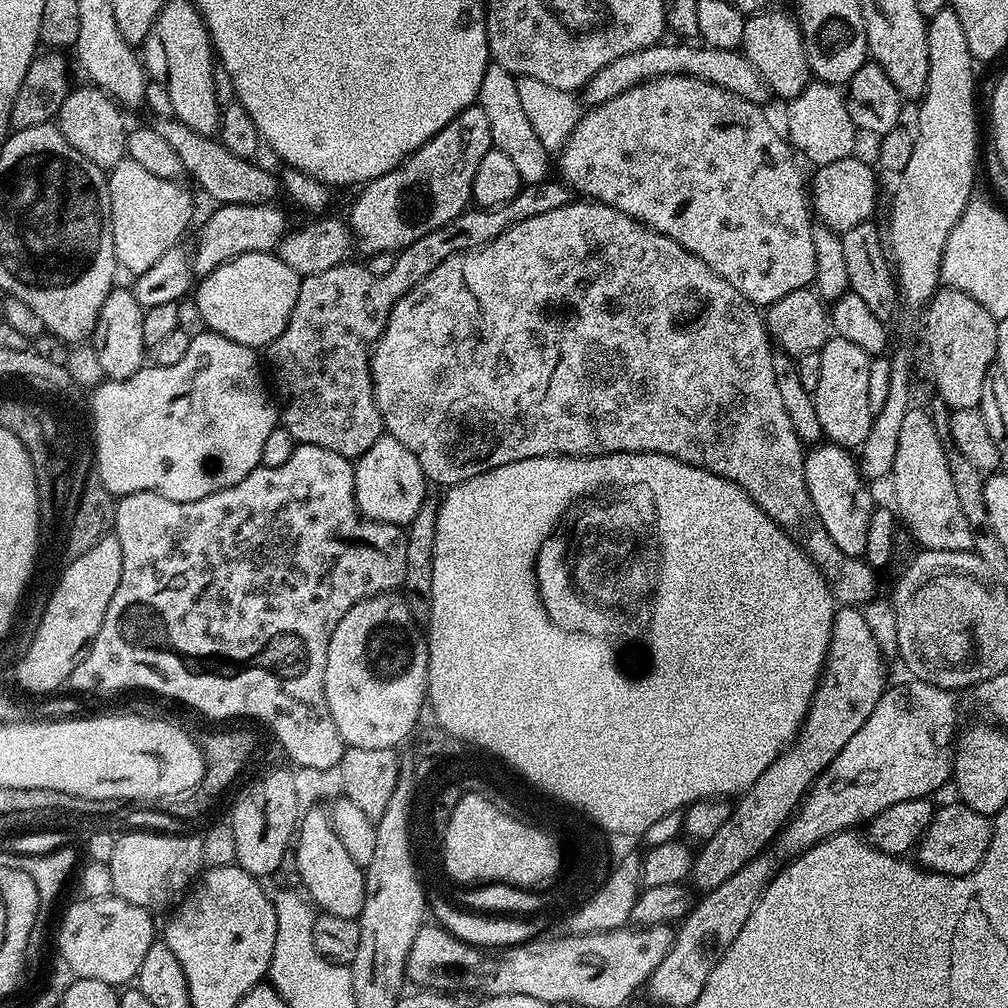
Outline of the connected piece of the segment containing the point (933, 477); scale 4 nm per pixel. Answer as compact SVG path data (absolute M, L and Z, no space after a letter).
M912 406L906 418L902 418L890 483L896 495L895 511L903 523L905 520L912 527L921 549L930 552L972 551L970 522L966 522L966 514L962 514L962 506L958 503L958 490L954 490L954 482L950 479L946 444L934 426L931 411L924 409L923 412Z

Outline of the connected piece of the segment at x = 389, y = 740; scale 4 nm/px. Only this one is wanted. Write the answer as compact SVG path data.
M403 595L368 596L334 626L326 654L324 689L334 726L349 748L396 748L417 731L420 711L425 711L428 698L428 642Z

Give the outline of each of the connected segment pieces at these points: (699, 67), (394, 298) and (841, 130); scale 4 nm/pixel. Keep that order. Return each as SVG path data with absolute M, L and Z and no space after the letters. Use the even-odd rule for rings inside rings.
M661 42L651 44L642 50L634 50L630 54L622 54L622 58L614 58L594 78L590 78L582 89L582 100L585 105L595 106L610 102L610 98L618 98L626 90L638 86L644 80L652 80L656 76L693 76L699 80L710 82L727 92L733 92L738 98L746 98L750 102L763 105L764 99L769 99L770 93L764 79L750 66L743 51L731 48L718 50L707 46L695 48L692 42Z
M547 178L537 184L524 184L520 192L510 198L510 202L493 208L469 207L458 218L446 222L446 226L438 226L438 230L430 230L430 234L418 238L418 242L410 247L400 249L390 274L370 274L363 263L345 262L330 270L322 270L322 274L303 277L298 302L294 302L286 330L282 330L276 341L266 348L268 364L276 371L274 392L278 397L279 419L284 429L296 439L297 444L322 446L322 450L334 450L334 454L342 454L353 462L359 460L366 450L370 450L370 446L374 446L374 442L378 442L380 436L385 435L382 414L374 398L370 353L390 318L390 310L394 310L398 301L446 258L483 248L507 228L518 226L518 222L538 218L538 214L550 214L550 210L558 210L573 203L573 200L572 189L556 178Z
M813 79L802 90L802 94L787 101L785 108L788 109L784 112L782 128L786 139L801 157L804 155L812 163L812 166L838 162L838 158L846 158L857 151L858 129L850 118L845 93L837 85L824 84Z

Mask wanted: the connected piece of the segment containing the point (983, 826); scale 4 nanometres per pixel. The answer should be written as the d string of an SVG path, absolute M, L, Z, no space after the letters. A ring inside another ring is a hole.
M955 803L948 804L945 808L937 807L933 811L930 826L924 831L924 837L920 839L914 856L923 867L931 871L941 872L947 876L964 876L984 861L992 841L993 821L969 804Z

